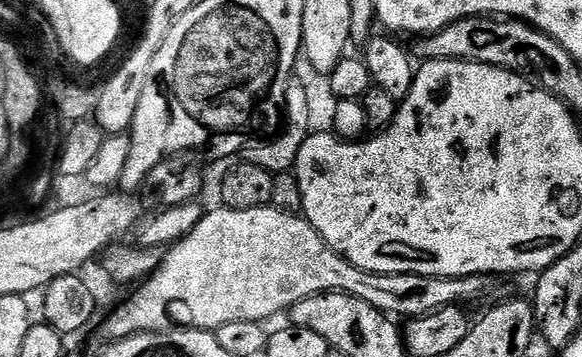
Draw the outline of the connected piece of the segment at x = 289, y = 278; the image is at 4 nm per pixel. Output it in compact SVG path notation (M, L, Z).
M222 205L216 206L216 211L208 210L203 216L203 220L198 223L185 238L180 239L178 243L170 248L168 256L165 257L164 263L140 286L139 292L132 299L127 299L111 316L107 319L103 331L108 335L108 340L118 341L128 339L131 335L140 335L146 331L170 331L181 327L195 327L199 331L210 331L212 333L221 325L229 325L233 321L253 321L254 323L266 324L267 319L271 319L274 315L290 312L294 303L301 301L305 297L313 297L314 295L323 295L326 291L340 291L349 297L357 297L361 301L373 305L373 309L384 311L387 315L398 317L400 320L406 321L416 319L422 315L433 313L437 309L445 309L446 307L454 307L456 305L467 305L470 299L475 299L478 295L483 295L487 291L487 283L489 283L486 275L470 275L469 277L425 277L424 275L394 275L393 273L369 273L365 269L357 269L357 265L353 265L345 257L341 257L336 251L326 243L317 233L317 229L313 229L306 219L299 215L290 215L284 211L278 211L274 205L270 207L258 207L257 209L229 209Z

